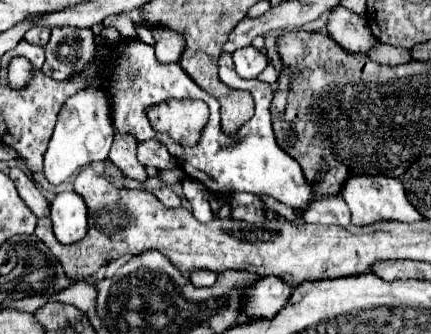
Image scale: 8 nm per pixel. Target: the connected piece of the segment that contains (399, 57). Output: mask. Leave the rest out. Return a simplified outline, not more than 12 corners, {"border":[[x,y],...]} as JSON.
{"border":[[383,42],[367,52],[379,64],[403,64],[411,60],[409,50]]}

